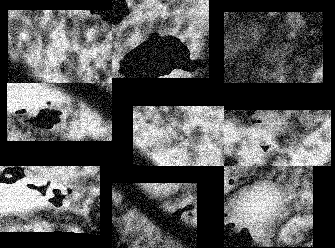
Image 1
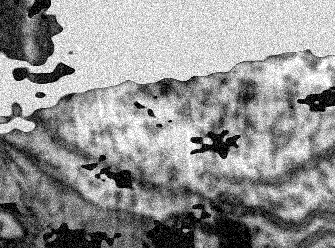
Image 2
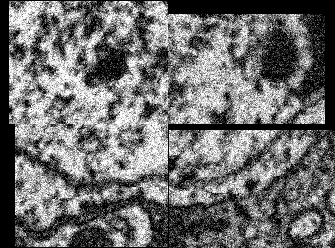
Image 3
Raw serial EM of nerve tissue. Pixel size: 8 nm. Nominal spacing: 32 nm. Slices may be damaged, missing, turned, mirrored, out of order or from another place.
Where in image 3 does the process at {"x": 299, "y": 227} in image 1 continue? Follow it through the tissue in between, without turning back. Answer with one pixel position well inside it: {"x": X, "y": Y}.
{"x": 308, "y": 223}

